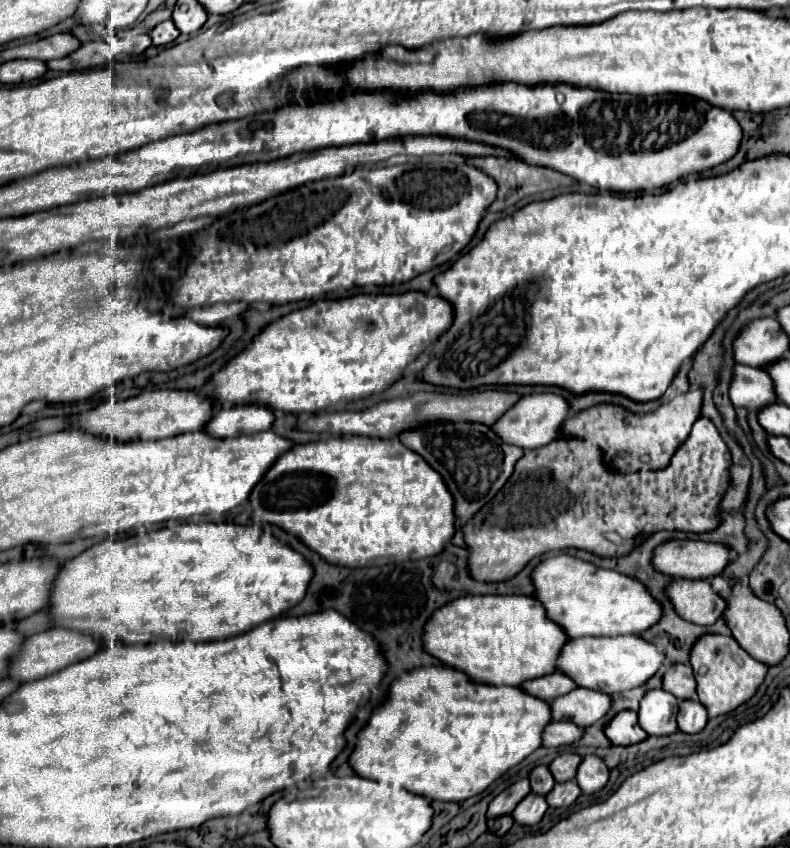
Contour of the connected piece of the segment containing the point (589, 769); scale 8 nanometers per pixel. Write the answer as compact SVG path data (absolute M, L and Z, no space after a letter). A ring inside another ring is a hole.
M585 756L581 766L579 766L575 780L577 780L579 788L583 790L583 794L595 794L597 790L601 790L607 784L609 770L601 758Z

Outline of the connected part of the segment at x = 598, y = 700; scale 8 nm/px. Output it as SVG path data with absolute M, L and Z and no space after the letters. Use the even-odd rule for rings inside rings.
M575 688L569 694L559 696L557 700L551 702L553 720L575 722L583 728L601 720L609 712L609 708L611 708L611 696L589 688L587 690Z

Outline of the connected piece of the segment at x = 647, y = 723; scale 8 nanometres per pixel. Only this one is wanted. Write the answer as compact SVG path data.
M649 690L639 706L639 726L649 736L669 736L679 732L677 704L679 700L673 694L665 690Z

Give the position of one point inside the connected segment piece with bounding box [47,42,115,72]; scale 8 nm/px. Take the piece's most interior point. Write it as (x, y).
(92, 54)

